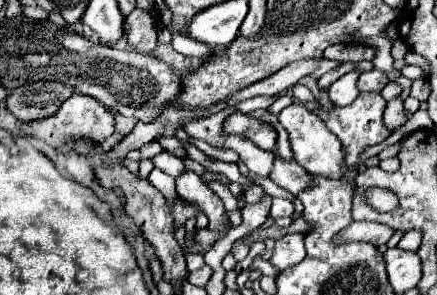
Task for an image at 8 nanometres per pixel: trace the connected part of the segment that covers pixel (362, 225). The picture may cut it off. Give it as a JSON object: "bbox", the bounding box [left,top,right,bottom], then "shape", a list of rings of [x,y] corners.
{"bbox":[335,222,395,246],"shape":[[[353,222],[347,230],[343,230],[343,234],[339,234],[339,238],[335,238],[335,242],[365,240],[365,242],[371,242],[375,246],[381,246],[381,244],[387,244],[387,240],[393,234],[395,234],[395,230],[385,226],[385,224],[377,224],[377,222]]]}

